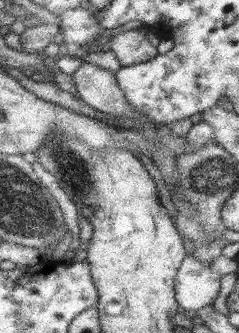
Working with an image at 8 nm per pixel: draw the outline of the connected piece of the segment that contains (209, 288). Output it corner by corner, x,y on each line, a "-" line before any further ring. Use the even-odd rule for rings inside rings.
187,256
174,279
175,299
187,311
199,311
219,295
222,275
209,266

